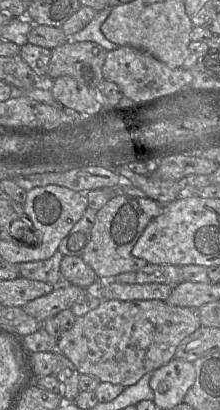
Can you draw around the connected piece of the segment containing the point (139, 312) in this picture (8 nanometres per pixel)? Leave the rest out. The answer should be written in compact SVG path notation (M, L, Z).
M102 300L96 309L77 317L72 329L61 330L57 351L75 365L80 375L92 375L100 382L119 384L126 388L174 359L181 342L200 326L199 308L172 306L162 300Z

